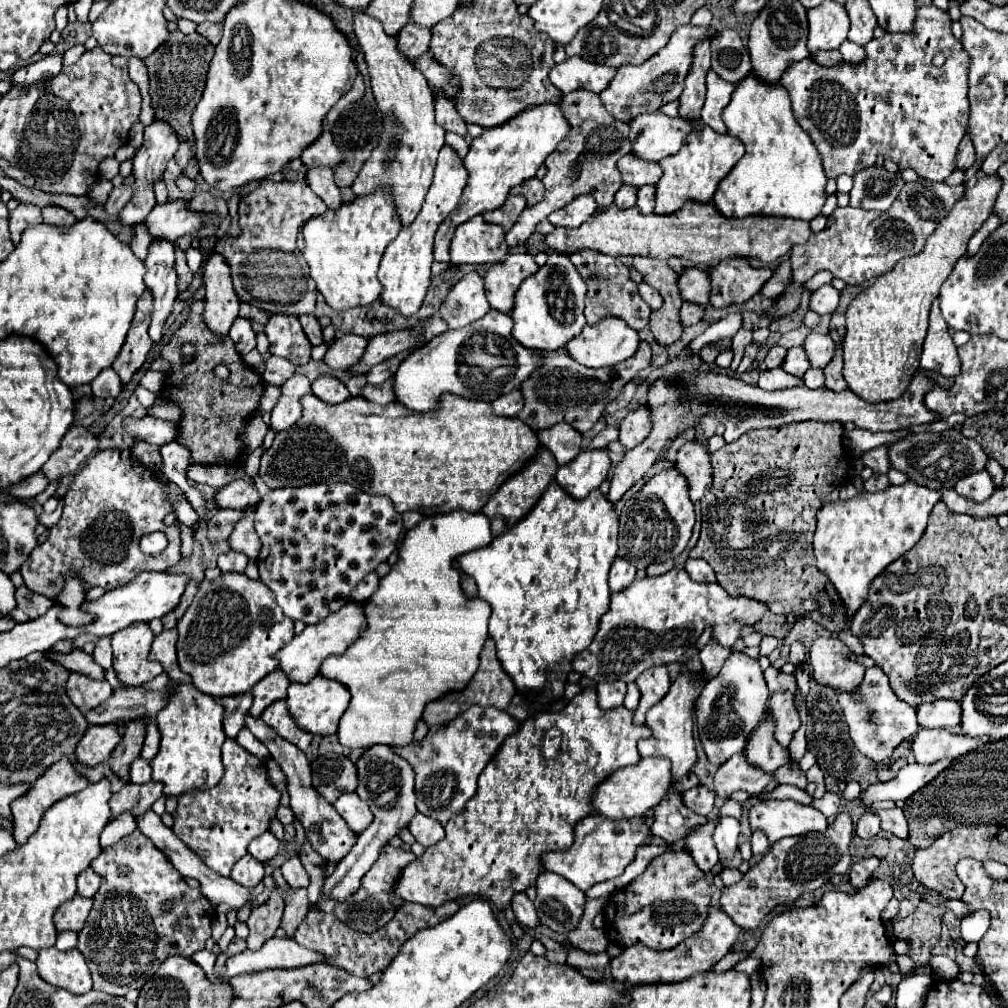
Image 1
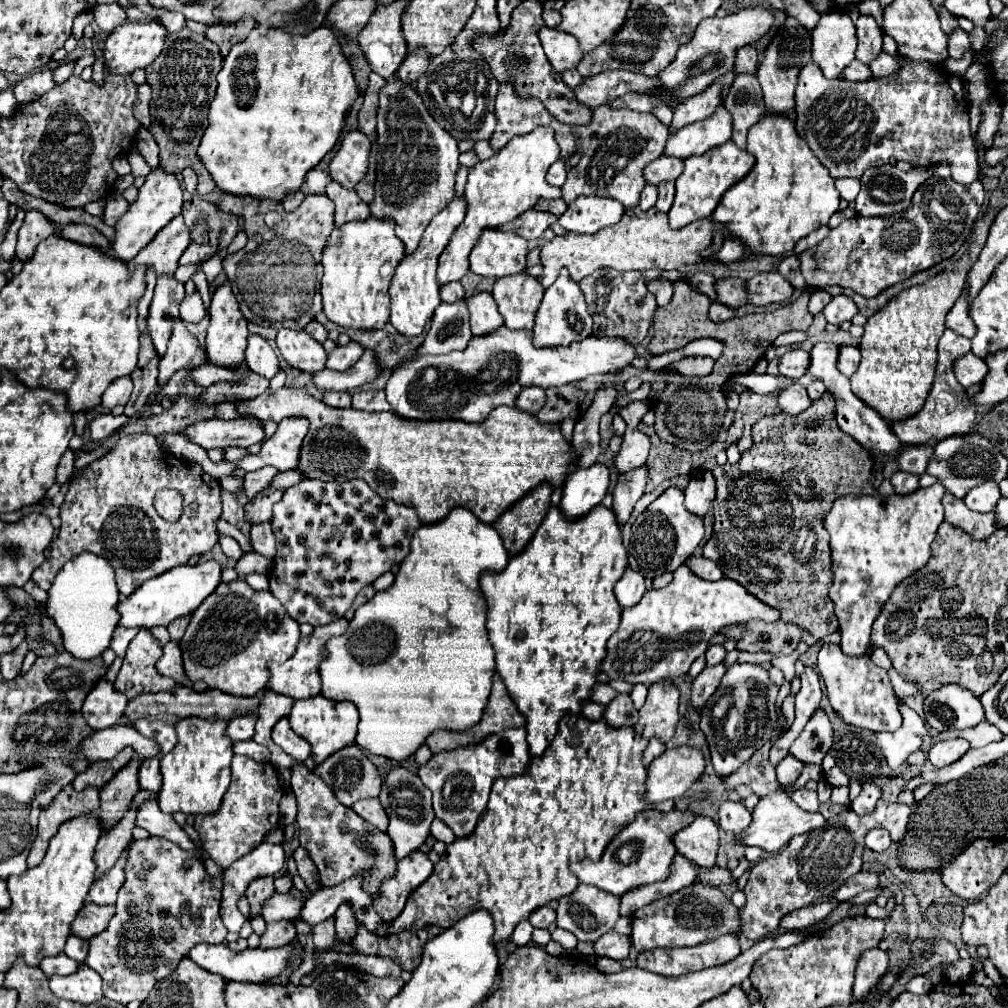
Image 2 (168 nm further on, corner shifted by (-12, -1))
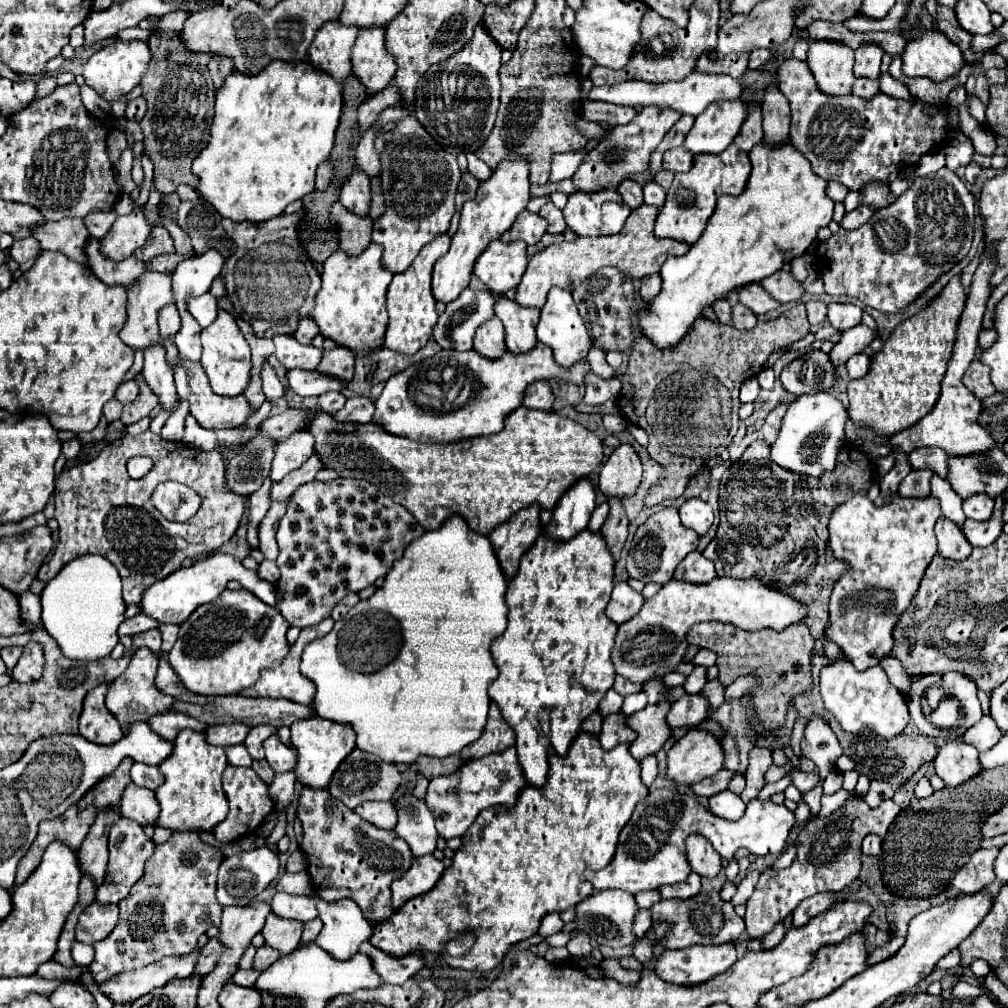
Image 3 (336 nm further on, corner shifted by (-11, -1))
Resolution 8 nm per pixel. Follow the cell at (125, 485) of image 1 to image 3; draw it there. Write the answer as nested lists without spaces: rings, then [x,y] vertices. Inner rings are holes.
[[[150,430],[136,436],[126,434],[120,442],[118,448],[106,446],[90,462],[66,468],[56,480],[54,518],[60,526],[60,540],[52,558],[42,564],[36,578],[48,582],[72,558],[82,554],[100,554],[120,572],[124,600],[128,604],[138,604],[142,592],[178,570],[184,558],[208,556],[228,542],[242,520],[244,498],[226,492],[224,462],[218,452],[202,452],[188,448],[182,442],[168,442]],[[132,456],[148,456],[154,460],[152,470],[140,480],[128,476],[126,462]],[[162,480],[176,480],[194,488],[198,496],[202,496],[202,506],[196,516],[184,524],[172,524],[152,508],[150,494]]]

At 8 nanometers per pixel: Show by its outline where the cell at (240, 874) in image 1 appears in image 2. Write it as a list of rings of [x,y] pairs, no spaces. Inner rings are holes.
[[[267,876],[263,880],[253,880],[251,886],[247,888],[247,898],[249,898],[249,904],[251,904],[247,918],[251,920],[255,916],[261,916],[261,908],[265,904],[265,900],[269,900],[273,894],[275,894],[275,888],[273,888],[271,876]]]

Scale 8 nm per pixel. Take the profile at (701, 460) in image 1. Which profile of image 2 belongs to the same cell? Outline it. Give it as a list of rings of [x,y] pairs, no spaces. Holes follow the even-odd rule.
[[[707,472],[703,478],[691,478],[689,486],[685,488],[685,508],[695,516],[705,518],[705,514],[711,510],[713,500],[715,500],[713,474]]]

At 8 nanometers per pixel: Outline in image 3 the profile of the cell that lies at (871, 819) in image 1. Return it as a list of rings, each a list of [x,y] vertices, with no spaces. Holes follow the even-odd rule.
[[[870,834],[870,836],[864,838],[864,842],[862,842],[862,852],[864,852],[864,854],[876,856],[876,854],[880,854],[880,850],[882,850],[882,838],[880,838],[880,836]]]

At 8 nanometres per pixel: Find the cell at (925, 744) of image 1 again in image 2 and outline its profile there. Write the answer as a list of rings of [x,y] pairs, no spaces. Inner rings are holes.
[[[945,740],[945,742],[937,742],[931,750],[929,750],[929,762],[935,768],[945,768],[953,762],[957,762],[965,752],[969,750],[969,742],[967,740]]]

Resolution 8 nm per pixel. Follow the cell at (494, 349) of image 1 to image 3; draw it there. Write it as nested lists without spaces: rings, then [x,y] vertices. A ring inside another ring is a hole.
[[[540,342],[530,352],[512,354],[506,350],[498,360],[484,360],[484,356],[478,356],[474,350],[462,354],[440,350],[434,356],[390,376],[376,400],[372,422],[396,436],[412,440],[454,442],[470,436],[488,436],[504,426],[502,422],[512,410],[522,406],[524,390],[534,380],[556,378],[584,384],[588,372],[588,358],[574,364],[574,368],[562,368],[554,360],[552,350]]]

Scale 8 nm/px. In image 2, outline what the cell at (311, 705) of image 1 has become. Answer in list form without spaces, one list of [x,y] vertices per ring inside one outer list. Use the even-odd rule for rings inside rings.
[[[321,694],[307,698],[307,700],[295,700],[293,710],[289,714],[291,730],[311,744],[311,754],[315,758],[315,766],[323,764],[325,758],[329,758],[331,754],[349,746],[355,740],[357,722],[359,722],[359,714],[357,714],[357,708],[351,702],[335,704],[333,700],[323,698]]]

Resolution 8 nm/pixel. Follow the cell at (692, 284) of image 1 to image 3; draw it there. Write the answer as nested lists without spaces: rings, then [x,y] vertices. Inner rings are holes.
[[[748,284],[748,286],[738,288],[738,302],[744,304],[746,308],[750,308],[754,314],[764,314],[764,312],[780,306],[772,296],[768,296],[762,290],[760,284]]]

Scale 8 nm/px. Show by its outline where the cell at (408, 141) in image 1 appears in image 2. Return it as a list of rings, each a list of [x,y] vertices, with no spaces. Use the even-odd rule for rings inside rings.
[[[397,78],[379,92],[377,134],[377,182],[375,200],[369,206],[371,216],[395,222],[395,234],[403,242],[405,254],[411,254],[431,218],[453,200],[459,168],[457,142],[429,116],[417,92],[411,86],[403,88]]]

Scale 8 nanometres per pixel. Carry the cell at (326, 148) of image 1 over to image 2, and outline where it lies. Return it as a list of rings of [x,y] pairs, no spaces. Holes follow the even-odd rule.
[[[351,130],[329,164],[331,178],[343,188],[355,190],[355,184],[367,174],[367,160],[371,152],[371,140],[361,130]]]

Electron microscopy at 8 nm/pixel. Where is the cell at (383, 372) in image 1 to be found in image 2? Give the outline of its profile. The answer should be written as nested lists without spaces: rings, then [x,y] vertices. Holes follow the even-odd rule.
[[[465,298],[453,304],[439,304],[431,320],[429,334],[423,346],[417,350],[417,356],[463,350],[467,348],[471,336],[473,334],[469,328],[469,310]]]

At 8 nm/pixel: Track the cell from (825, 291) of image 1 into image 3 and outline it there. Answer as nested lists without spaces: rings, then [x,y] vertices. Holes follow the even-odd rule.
[[[828,304],[828,322],[838,330],[856,326],[862,318],[862,308],[856,304]]]

